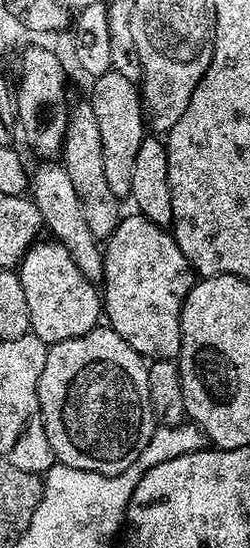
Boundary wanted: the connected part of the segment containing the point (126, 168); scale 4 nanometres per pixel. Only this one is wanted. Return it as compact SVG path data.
M113 71L93 78L92 85L88 100L92 111L98 116L105 178L117 197L126 199L132 191L132 167L136 164L136 155L140 152L144 136L140 89L135 82L124 79L124 75Z

